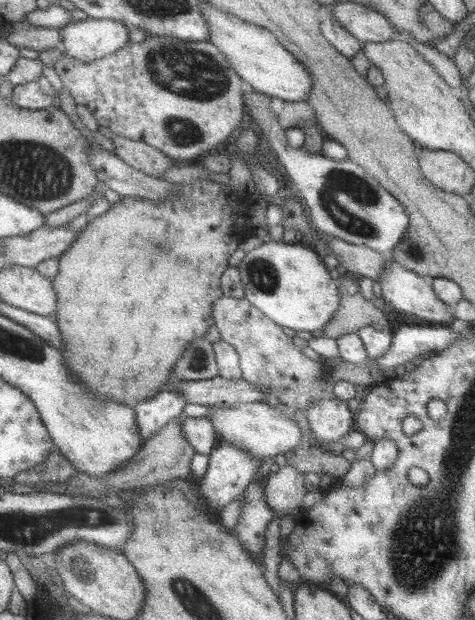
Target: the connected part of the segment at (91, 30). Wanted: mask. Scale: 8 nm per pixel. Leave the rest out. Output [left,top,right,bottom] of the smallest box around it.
[60,17,131,63]

